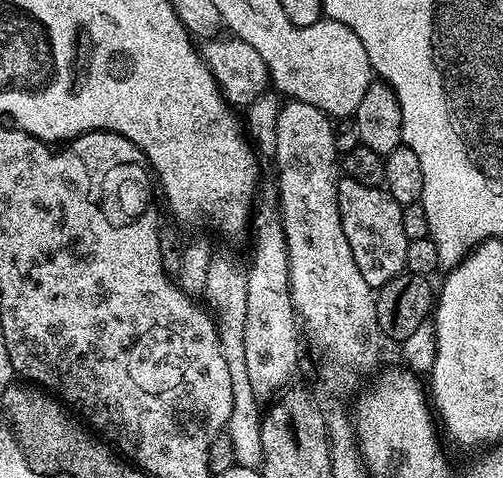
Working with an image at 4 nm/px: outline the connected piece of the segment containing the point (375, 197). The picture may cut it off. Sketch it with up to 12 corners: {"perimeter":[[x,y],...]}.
{"perimeter":[[347,176],[338,206],[352,259],[377,291],[406,267],[402,206]]}

